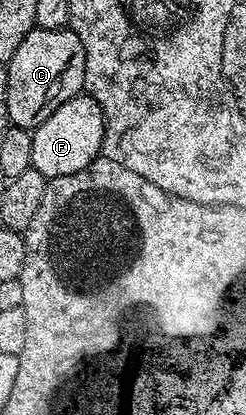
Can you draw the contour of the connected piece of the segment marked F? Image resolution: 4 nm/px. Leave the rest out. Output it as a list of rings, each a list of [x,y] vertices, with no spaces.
[[[81,92],[66,100],[66,104],[54,108],[48,119],[32,131],[31,169],[42,172],[42,176],[47,179],[70,176],[94,161],[101,153],[103,145],[102,108],[88,93]]]

